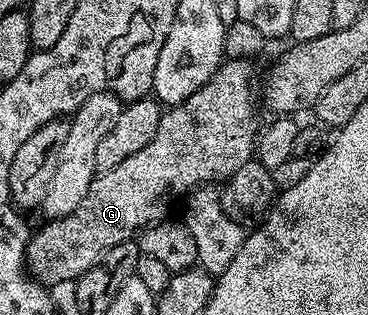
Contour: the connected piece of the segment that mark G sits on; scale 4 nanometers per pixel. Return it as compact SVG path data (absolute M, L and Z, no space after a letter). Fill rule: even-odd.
M228 59L226 62L220 64L219 69L209 78L209 82L205 82L205 86L201 86L185 102L170 105L170 107L160 115L159 121L157 122L157 134L153 134L153 142L147 143L142 150L137 150L137 154L129 154L129 158L125 158L125 162L120 162L117 166L113 166L113 170L105 170L96 175L95 181L92 182L89 186L89 190L85 194L85 198L81 198L81 206L77 206L77 210L73 210L67 216L48 219L46 222L43 222L47 224L41 225L39 229L36 227L31 233L30 242L27 244L25 267L28 273L44 286L52 286L65 279L73 279L76 281L93 266L100 264L104 254L109 250L113 250L113 246L121 246L126 240L135 240L137 234L142 232L148 224L158 224L160 220L168 219L170 212L167 211L171 208L171 199L173 199L174 196L180 196L180 198L186 197L188 193L200 187L204 182L215 182L211 180L226 182L230 180L231 175L236 172L245 161L252 159L257 137L261 131L261 124L255 121L255 96L257 100L257 88L256 85L255 88L251 85L255 80L254 74L251 73L251 67L253 67L253 64L250 60Z

